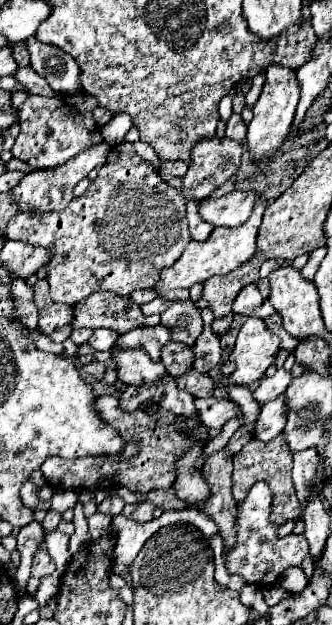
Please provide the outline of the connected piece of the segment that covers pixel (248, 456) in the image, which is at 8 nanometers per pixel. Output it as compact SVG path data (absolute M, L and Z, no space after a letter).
M280 434L270 442L262 442L254 438L250 444L242 448L242 452L234 454L234 486L232 492L234 496L244 496L258 480L264 480L272 491L272 514L276 526L282 526L288 520L298 520L302 516L302 506L298 504L298 498L294 490L292 481L292 452L286 448L286 438Z

